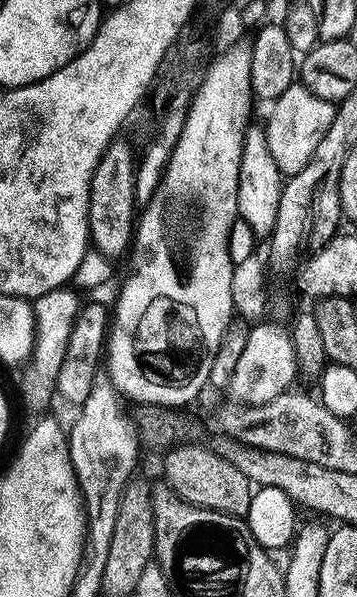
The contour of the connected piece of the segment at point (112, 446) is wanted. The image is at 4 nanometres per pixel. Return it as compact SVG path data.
M99 377L92 385L92 393L88 393L88 401L80 404L79 411L82 412L68 427L70 460L78 478L91 536L109 537L112 533L122 490L131 482L134 466L138 463L138 437L130 429L121 402L123 400L109 378Z

